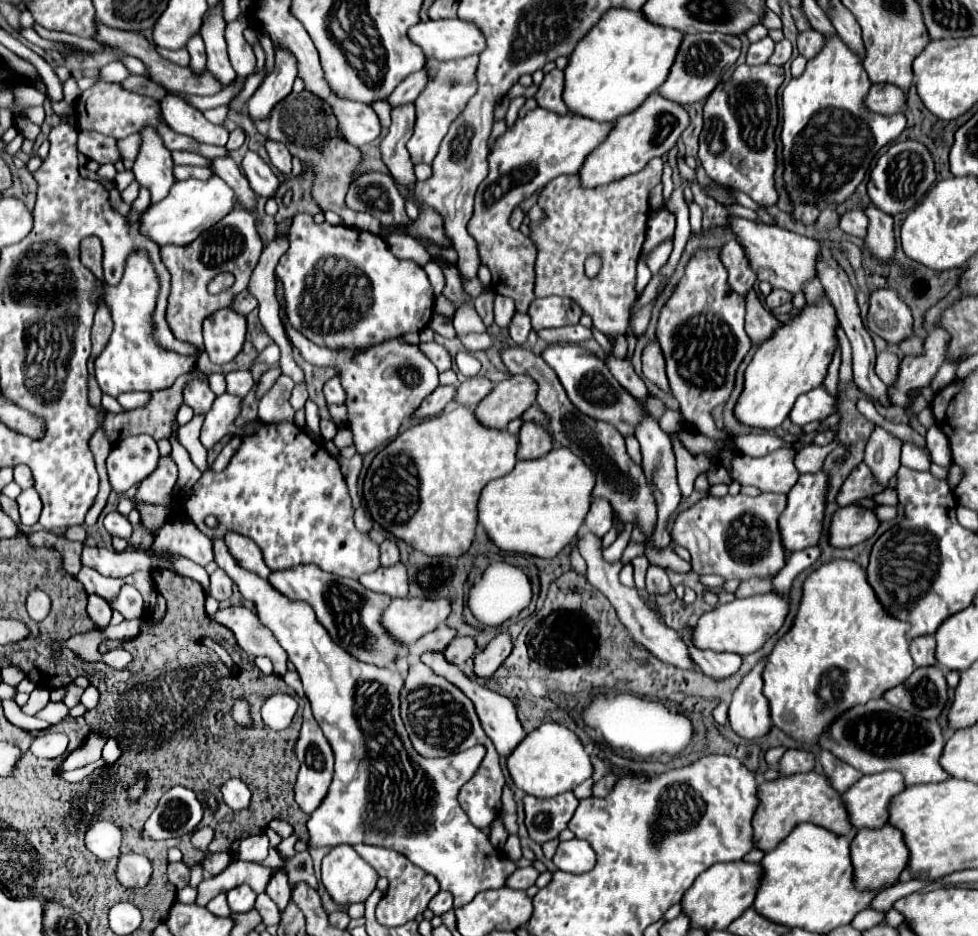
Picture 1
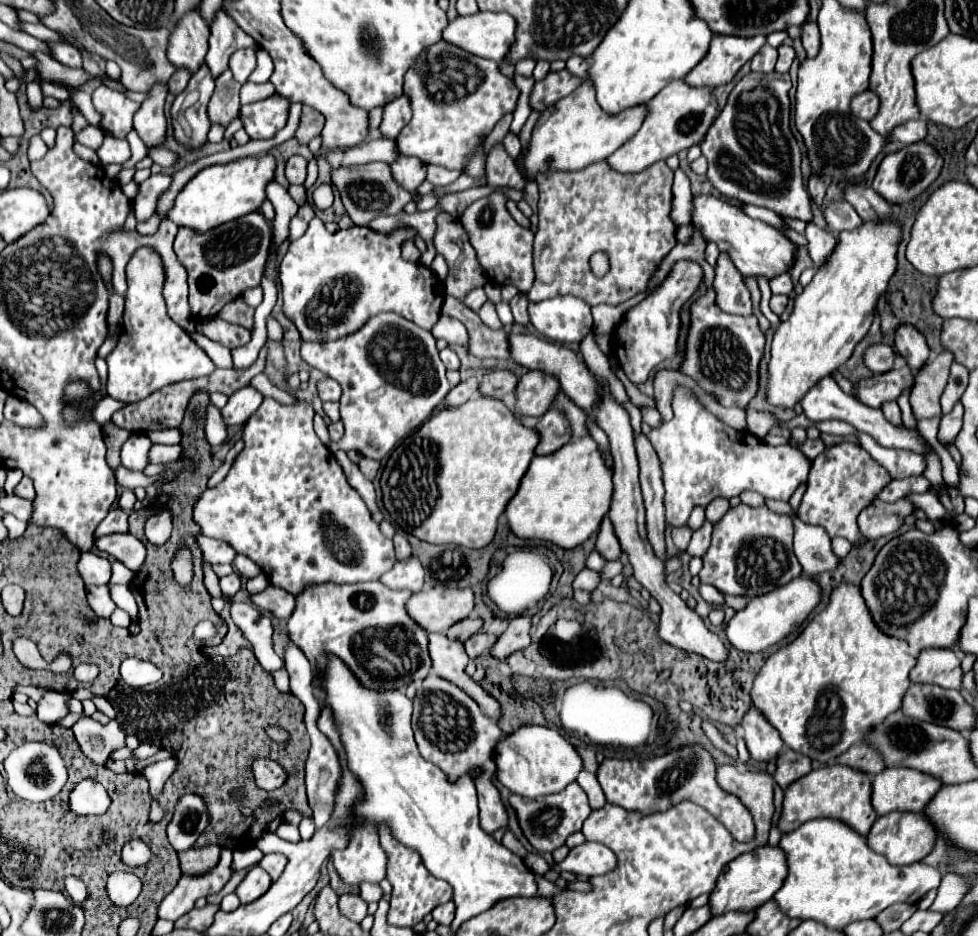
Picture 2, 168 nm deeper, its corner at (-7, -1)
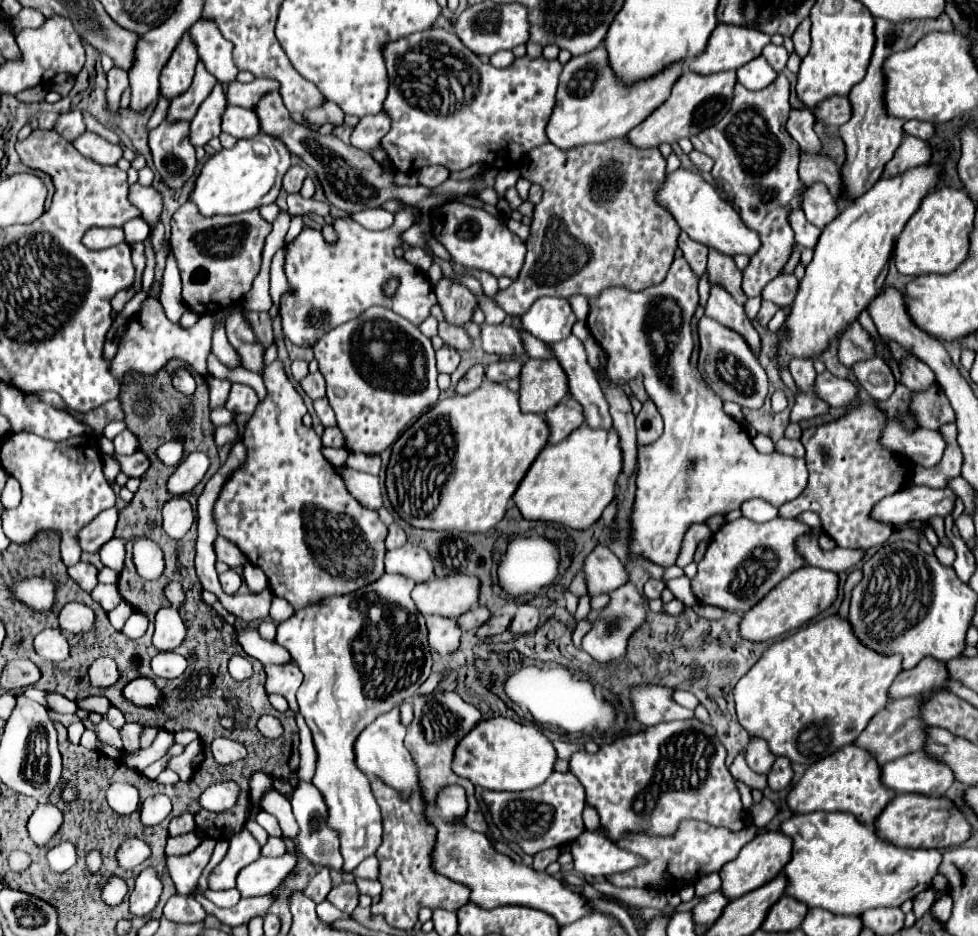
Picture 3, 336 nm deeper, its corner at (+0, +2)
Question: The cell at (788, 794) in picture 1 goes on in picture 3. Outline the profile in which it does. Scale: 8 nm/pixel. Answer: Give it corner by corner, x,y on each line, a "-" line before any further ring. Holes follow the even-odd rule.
851,744
841,752
835,752
811,764
805,770
803,778
787,794
787,806
793,814
807,814
815,810
843,810
851,812
861,824
873,826
875,818
891,798
891,792
883,792
883,788
879,788
879,764
875,764
875,760
871,760
869,756
865,756
865,752
859,752
859,748

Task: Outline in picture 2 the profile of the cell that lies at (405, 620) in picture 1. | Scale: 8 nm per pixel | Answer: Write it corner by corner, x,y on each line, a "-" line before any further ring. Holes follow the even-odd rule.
470,587
424,589
408,599
406,609
410,617
428,633
446,631
454,623
466,619
468,613
474,609
474,591

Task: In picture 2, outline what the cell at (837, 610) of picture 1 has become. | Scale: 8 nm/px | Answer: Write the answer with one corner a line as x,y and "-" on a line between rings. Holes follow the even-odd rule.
846,583
832,591
830,605
812,619
792,645
778,649
766,659
764,667
754,677
750,697
752,705
774,729
778,729
782,741
790,749
810,757
812,761
832,763
854,743
862,743
866,739
866,731
870,731
874,723
880,723
886,715
902,707
902,697
910,687
908,675
914,665
916,659
908,655
906,641
884,635
874,625
860,589

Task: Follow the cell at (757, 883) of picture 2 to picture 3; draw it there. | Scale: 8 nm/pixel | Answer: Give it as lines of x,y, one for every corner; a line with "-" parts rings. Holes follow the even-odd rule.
763,832
763,834
755,836
755,840
751,840
749,844
745,844
741,848
741,852
735,860
731,860
729,864
725,864
719,870
723,896
729,900
735,900
751,890
771,882
773,878
779,876
779,872
783,870
783,866
787,864
789,858
791,858
791,840
787,840
783,836
783,832

